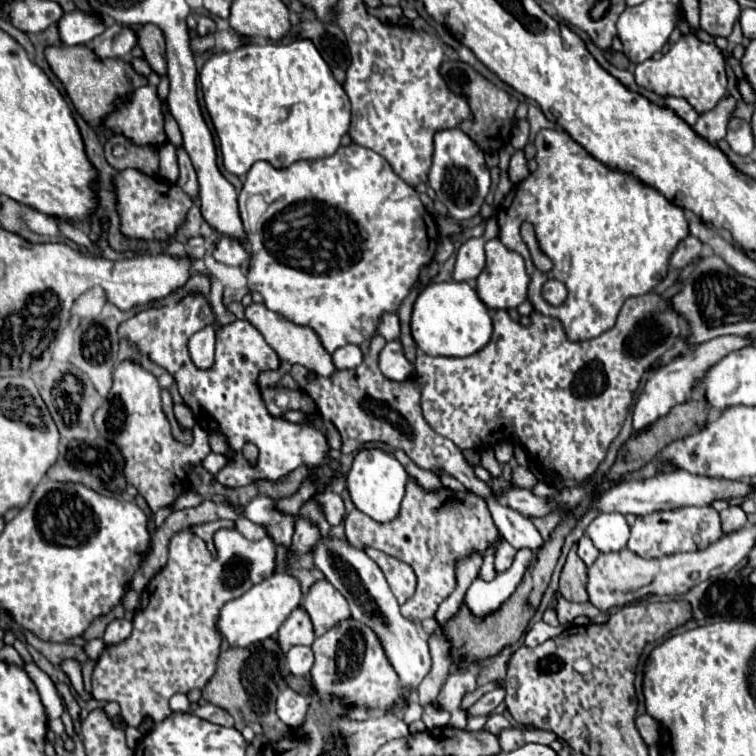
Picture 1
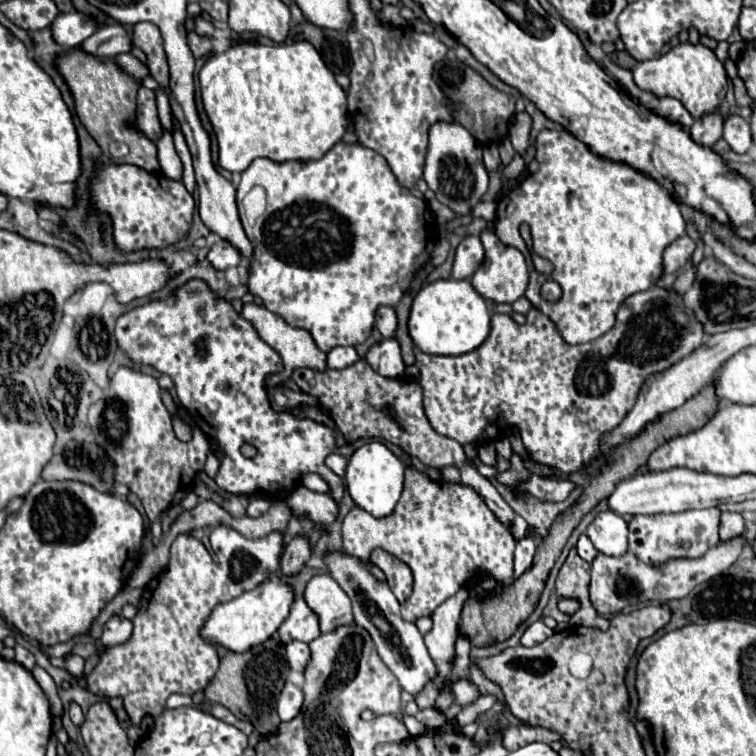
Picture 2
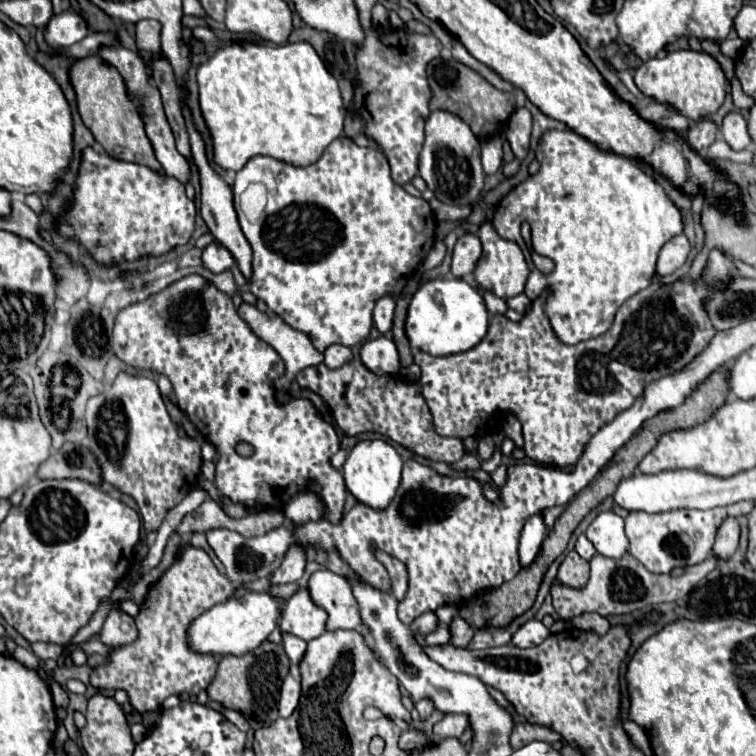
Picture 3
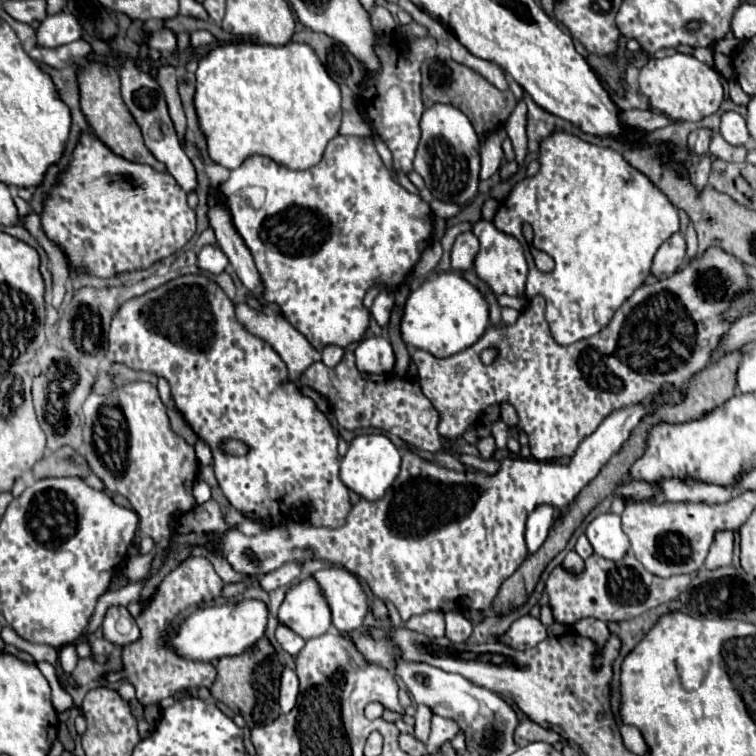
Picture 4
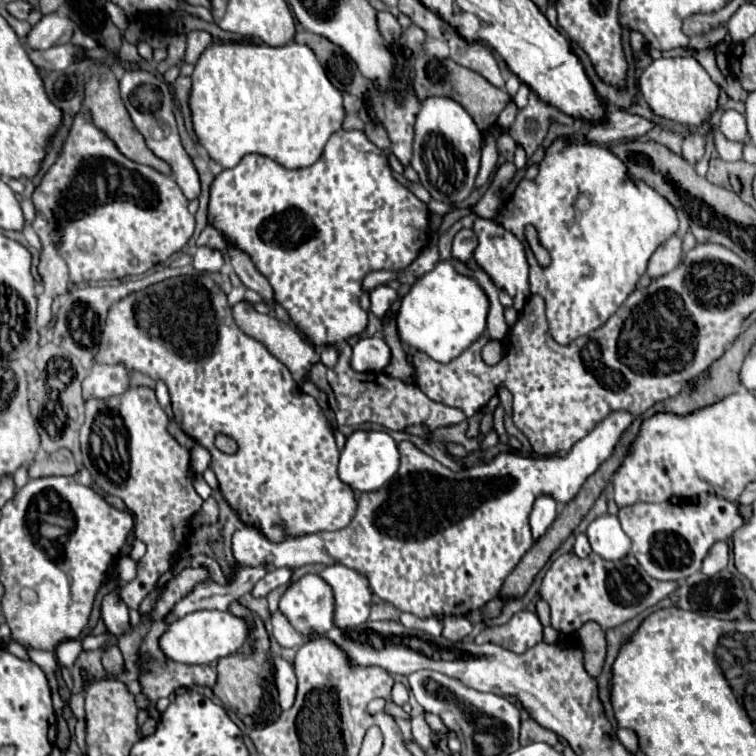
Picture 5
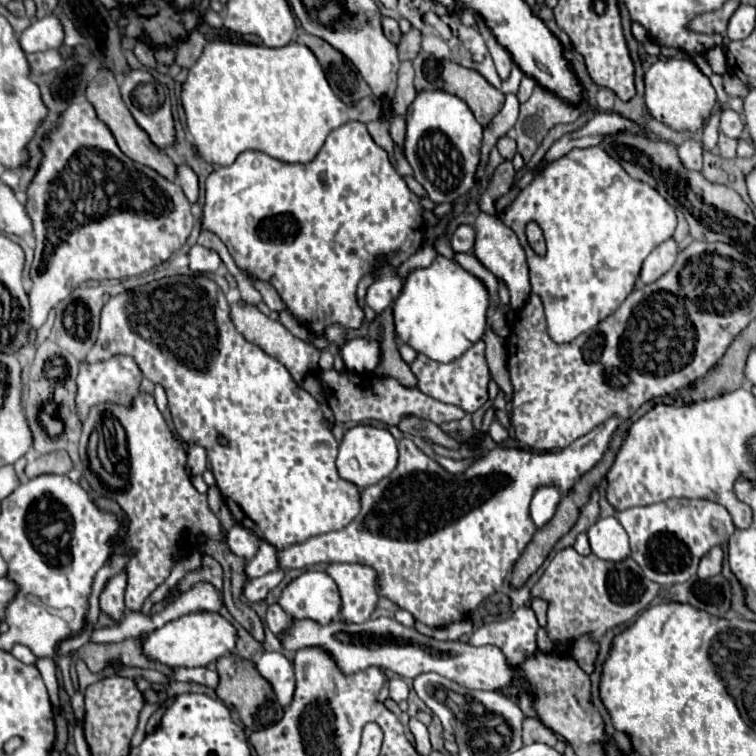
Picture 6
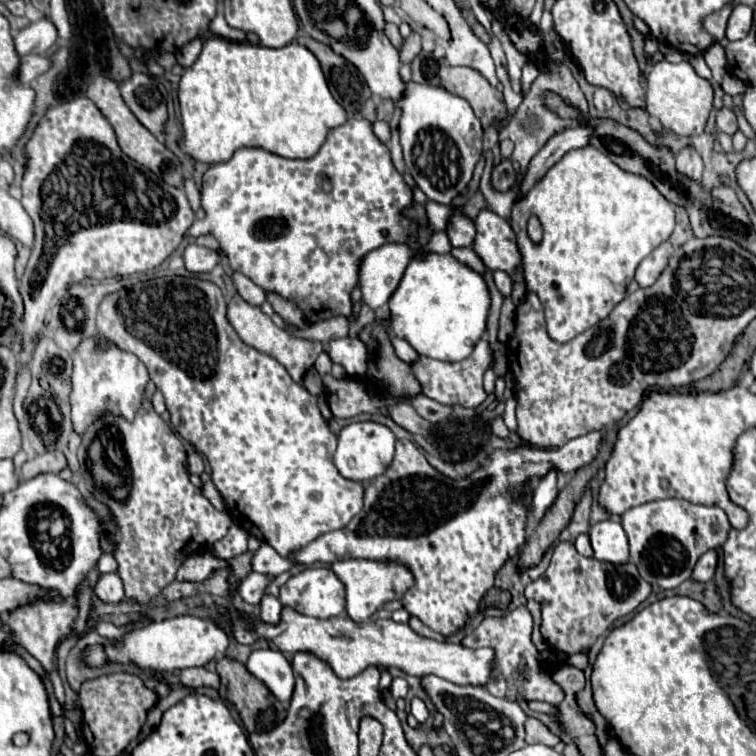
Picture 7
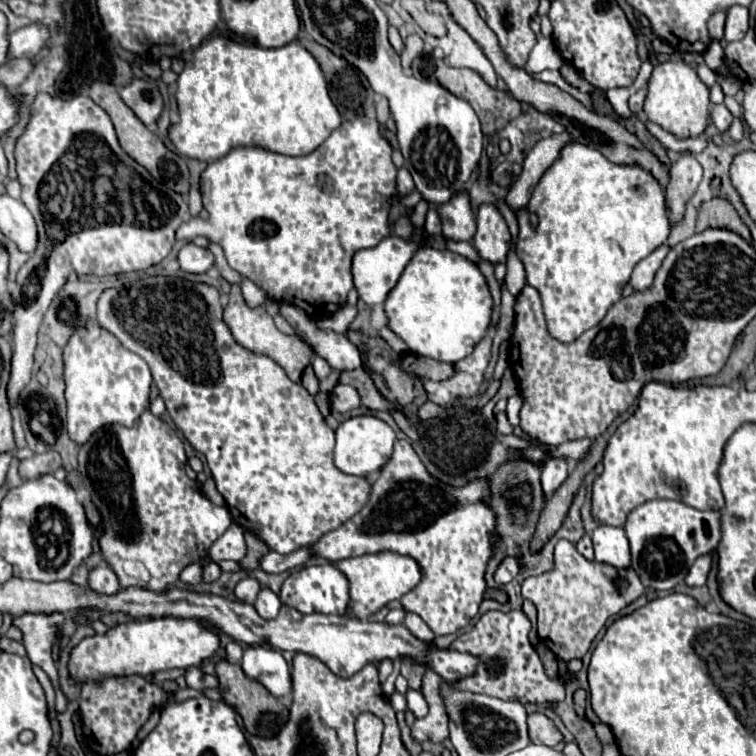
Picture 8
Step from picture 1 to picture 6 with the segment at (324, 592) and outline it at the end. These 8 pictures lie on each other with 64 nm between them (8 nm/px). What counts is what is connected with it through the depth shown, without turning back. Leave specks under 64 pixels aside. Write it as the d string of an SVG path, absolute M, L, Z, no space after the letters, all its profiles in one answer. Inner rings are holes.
M330 564L326 570L342 596L342 620L366 622L378 600L378 572L366 564Z

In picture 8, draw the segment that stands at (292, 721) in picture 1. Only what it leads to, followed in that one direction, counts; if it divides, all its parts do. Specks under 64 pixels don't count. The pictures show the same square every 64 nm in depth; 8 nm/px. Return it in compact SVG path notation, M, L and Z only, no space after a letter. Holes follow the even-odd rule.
M246 646L242 656L242 670L248 678L266 686L274 696L286 696L292 690L288 664L274 648Z

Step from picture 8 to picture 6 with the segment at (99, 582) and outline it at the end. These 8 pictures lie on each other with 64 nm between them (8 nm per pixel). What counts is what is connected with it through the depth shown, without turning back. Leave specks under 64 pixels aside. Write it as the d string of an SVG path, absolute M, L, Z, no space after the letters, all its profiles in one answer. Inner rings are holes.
M120 572L106 580L102 594L100 594L100 610L112 616L114 620L122 620L126 612L124 588L126 588L126 572Z

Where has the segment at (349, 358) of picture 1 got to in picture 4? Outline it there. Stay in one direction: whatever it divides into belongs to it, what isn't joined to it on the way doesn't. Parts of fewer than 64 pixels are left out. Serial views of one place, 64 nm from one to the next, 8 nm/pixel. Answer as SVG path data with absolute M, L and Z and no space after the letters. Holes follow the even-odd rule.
M326 346L322 350L322 362L328 368L334 368L338 364L338 360L342 360L342 352L344 352L344 348L340 348L340 346Z

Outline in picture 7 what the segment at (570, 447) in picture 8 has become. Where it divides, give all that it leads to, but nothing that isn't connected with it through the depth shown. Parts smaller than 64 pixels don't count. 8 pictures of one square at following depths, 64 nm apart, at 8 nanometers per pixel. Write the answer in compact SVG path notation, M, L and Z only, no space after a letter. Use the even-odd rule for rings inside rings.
M590 432L590 434L586 434L586 436L580 436L580 438L574 438L574 440L566 442L566 444L560 446L560 448L550 448L550 450L534 448L534 446L520 446L520 448L516 448L516 450L494 450L492 456L490 456L490 464L488 464L488 466L472 472L472 476L468 476L468 478L464 478L464 480L460 480L460 482L458 482L458 480L450 480L450 478L442 476L438 470L434 470L434 468L428 464L428 460L418 452L418 448L416 448L410 440L398 440L398 442L396 442L396 454L394 454L392 464L386 468L384 474L380 474L378 478L374 478L374 480L366 486L366 496L364 496L364 508L362 508L362 512L356 514L356 516L348 522L348 526L344 526L344 530L334 530L334 532L322 534L320 538L316 538L314 542L310 542L306 548L294 552L290 558L292 558L296 564L308 564L308 566L314 564L314 562L332 564L334 560L344 560L344 558L398 560L398 562L406 564L406 566L414 572L414 578L416 578L414 586L400 598L402 606L404 606L410 614L418 616L418 618L420 618L426 626L430 626L434 632L440 632L442 636L450 636L450 634L454 634L456 630L464 628L464 626L470 622L470 618L480 610L480 600L482 600L482 596L494 586L494 574L496 574L496 570L508 560L508 556L514 556L514 554L518 552L518 548L524 544L524 540L526 540L526 508L524 508L522 502L514 502L514 500L510 498L510 490L522 490L522 484L524 484L526 480L532 480L532 478L536 478L536 476L544 476L550 468L562 468L562 472L566 472L566 474L568 474L568 472L576 472L578 468L582 468L582 466L590 464L590 460L594 460L594 456L596 456L596 452L598 452L598 440L602 440L602 432Z

